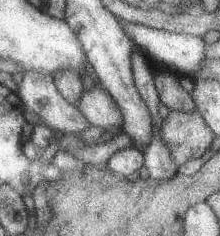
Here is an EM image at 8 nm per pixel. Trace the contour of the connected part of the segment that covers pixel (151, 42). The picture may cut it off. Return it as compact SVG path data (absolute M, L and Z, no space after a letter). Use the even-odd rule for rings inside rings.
M118 19L122 31L149 59L170 66L179 76L194 75L204 59L201 36L166 32Z

